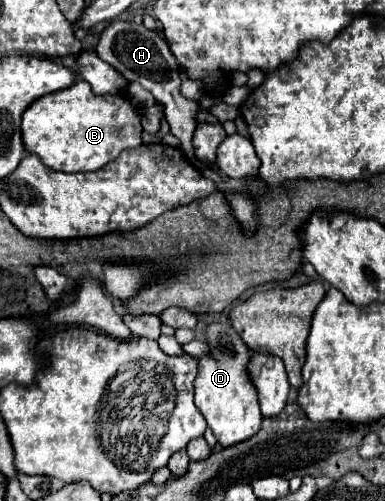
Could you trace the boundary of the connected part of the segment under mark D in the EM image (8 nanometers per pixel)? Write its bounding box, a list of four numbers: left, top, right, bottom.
[195,322,261,446]

